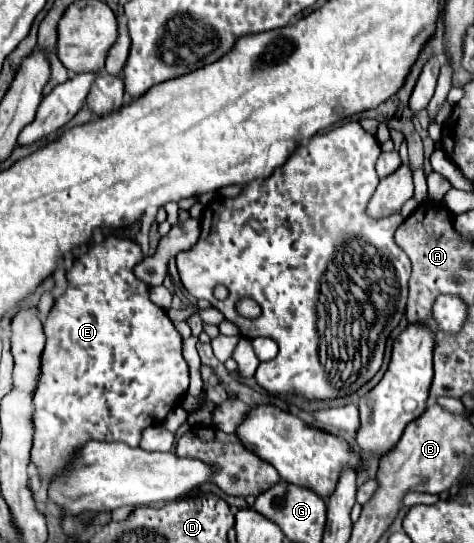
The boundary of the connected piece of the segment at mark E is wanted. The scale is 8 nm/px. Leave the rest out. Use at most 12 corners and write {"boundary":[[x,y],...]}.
{"boundary":[[119,236],[43,324],[31,462],[139,446],[189,388]]}

